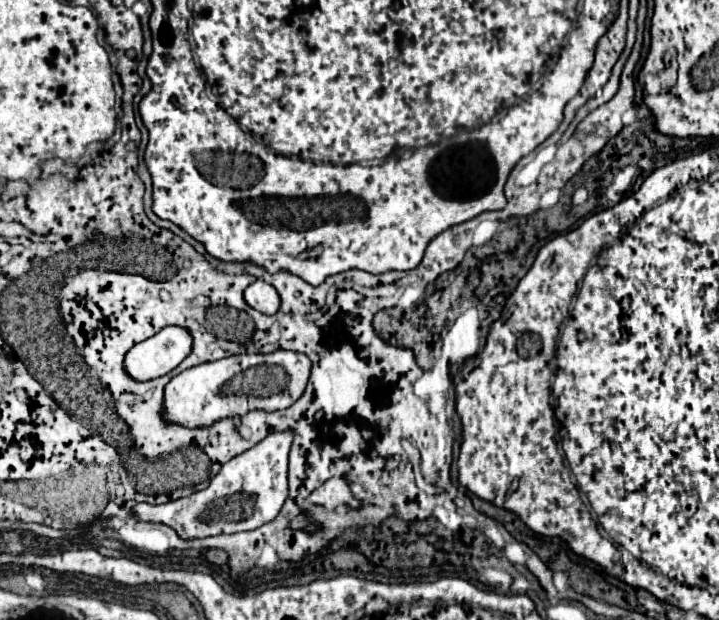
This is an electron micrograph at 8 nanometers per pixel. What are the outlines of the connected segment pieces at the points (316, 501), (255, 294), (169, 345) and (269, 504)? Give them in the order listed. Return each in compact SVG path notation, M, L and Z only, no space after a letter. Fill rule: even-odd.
M346 477L328 479L322 487L310 493L308 503L322 507L338 507L338 505L350 505L352 509L360 507L360 501L354 497L350 489L350 481Z
M260 279L246 287L244 301L252 309L256 309L256 311L260 311L264 315L274 315L278 311L278 305L280 305L280 297L278 297L276 289L272 285L260 281Z
M164 327L126 353L124 371L140 383L162 377L182 363L190 353L190 345L190 333L184 327Z
M270 433L266 439L250 447L248 451L232 457L222 465L218 475L210 481L208 489L190 497L168 501L164 505L138 503L132 507L132 519L144 523L162 523L178 533L180 539L192 541L220 533L238 533L256 529L272 521L288 493L288 449L292 433ZM218 511L218 513L216 513ZM224 511L224 513L222 513Z

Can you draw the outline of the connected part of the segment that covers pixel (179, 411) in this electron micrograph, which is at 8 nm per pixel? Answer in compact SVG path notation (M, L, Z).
M278 349L268 355L232 355L220 361L202 363L170 379L164 389L162 419L166 423L182 425L186 429L202 429L212 427L212 423L220 419L242 417L254 409L286 409L302 395L308 375L308 357L284 349Z

